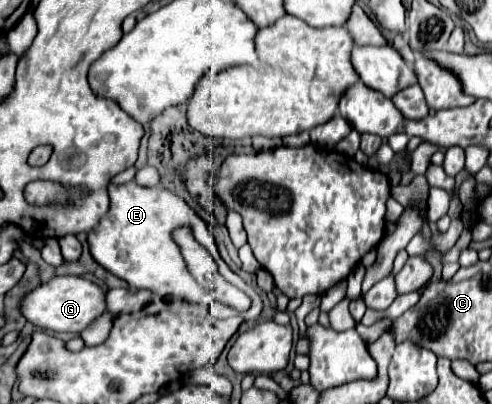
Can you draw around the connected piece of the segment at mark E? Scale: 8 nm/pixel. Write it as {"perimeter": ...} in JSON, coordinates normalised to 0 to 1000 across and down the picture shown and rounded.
{"perimeter":[[[274,446],[246,455],[246,460],[222,460],[222,525],[201,545],[201,554],[177,579],[177,604],[189,644],[205,653],[213,668],[234,678],[238,688],[254,693],[262,708],[278,718],[311,718],[327,733],[360,733],[388,748],[413,748],[409,708],[400,693],[384,678],[376,644],[360,614],[360,604],[348,594],[348,569],[372,554],[384,554],[392,569],[392,584],[429,624],[437,649],[445,653],[449,683],[490,713],[510,738],[510,762],[502,767],[502,792],[518,792],[530,777],[535,748],[526,728],[498,703],[470,663],[449,644],[437,594],[429,574],[421,569],[417,545],[356,475],[323,460],[283,460]]]}

